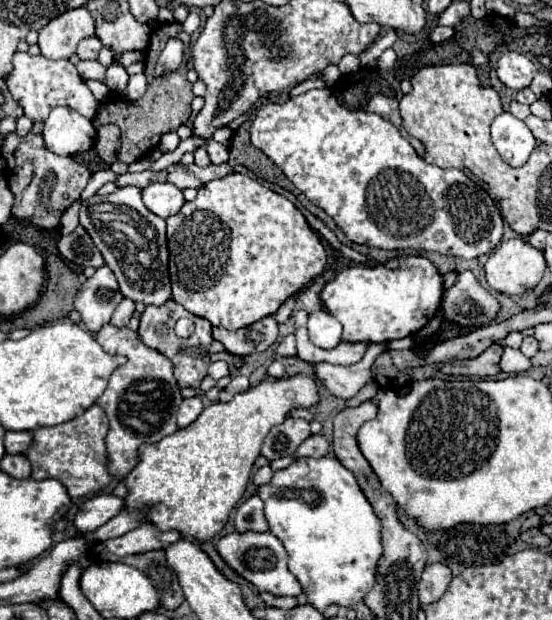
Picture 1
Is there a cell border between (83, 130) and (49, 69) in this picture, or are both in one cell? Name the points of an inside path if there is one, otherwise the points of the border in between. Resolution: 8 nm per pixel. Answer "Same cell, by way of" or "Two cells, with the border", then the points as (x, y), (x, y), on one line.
Two cells, with the border (45, 121), (56, 106), (70, 107), (72, 110), (85, 115), (85, 117), (93, 119)

